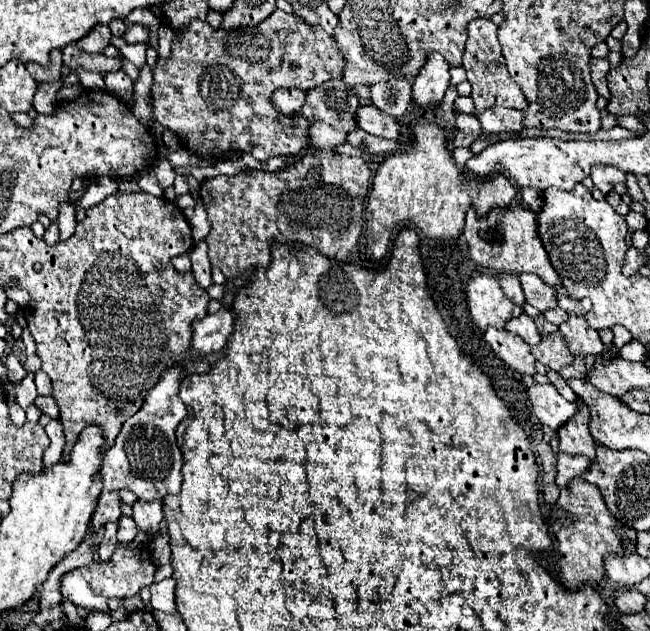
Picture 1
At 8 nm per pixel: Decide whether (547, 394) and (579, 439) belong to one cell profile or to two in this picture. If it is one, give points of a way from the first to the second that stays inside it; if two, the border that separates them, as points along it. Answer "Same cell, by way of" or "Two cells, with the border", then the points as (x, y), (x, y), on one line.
Two cells, with the border (556, 431), (559, 431), (559, 428), (565, 422), (571, 420), (577, 413), (579, 402)

